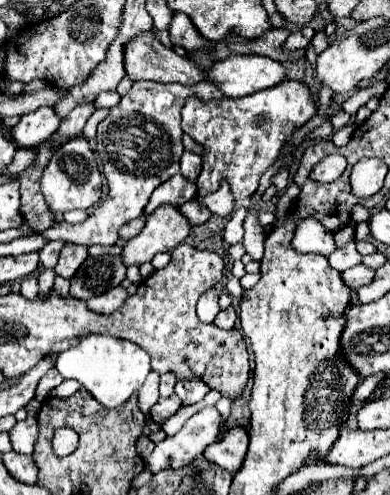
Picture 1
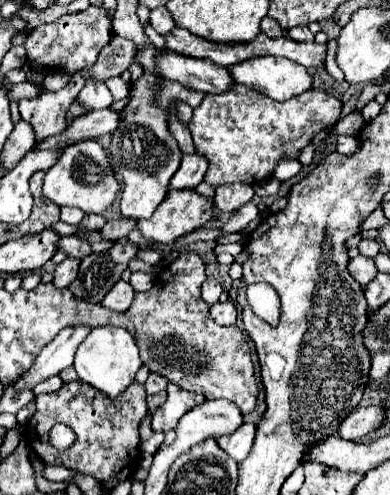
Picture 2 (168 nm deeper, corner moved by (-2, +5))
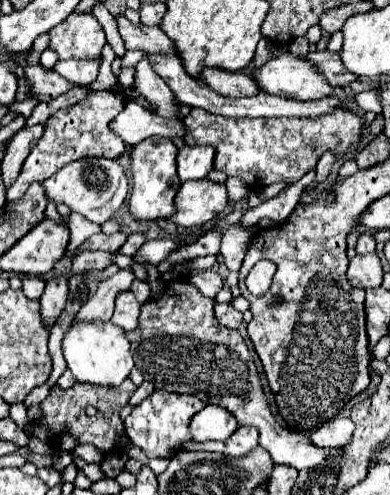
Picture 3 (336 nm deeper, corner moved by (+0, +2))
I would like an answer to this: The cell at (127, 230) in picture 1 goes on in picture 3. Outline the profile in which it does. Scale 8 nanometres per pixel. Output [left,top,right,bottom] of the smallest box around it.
[78,231,126,251]

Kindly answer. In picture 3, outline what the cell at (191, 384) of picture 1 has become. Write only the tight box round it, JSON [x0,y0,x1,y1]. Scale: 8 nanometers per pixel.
[124,391,206,457]

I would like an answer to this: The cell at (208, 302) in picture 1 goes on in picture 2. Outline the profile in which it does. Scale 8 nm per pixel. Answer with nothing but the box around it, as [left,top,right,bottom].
[202,278,222,304]

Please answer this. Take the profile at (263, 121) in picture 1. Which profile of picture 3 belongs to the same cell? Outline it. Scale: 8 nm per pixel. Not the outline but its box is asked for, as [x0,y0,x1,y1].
[184,107,362,189]

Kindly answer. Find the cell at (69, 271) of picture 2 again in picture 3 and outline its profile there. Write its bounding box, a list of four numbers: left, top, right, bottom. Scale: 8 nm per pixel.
[40,275,68,325]

